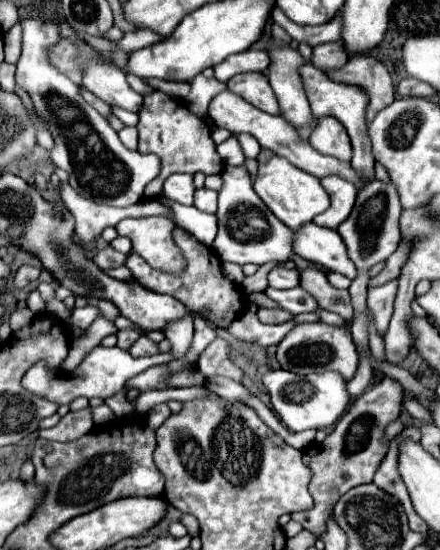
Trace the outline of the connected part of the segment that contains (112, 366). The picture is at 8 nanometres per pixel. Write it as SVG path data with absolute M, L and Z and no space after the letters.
M97 345L97 347L83 359L83 363L81 363L77 369L73 369L71 373L63 373L63 375L61 375L59 371L49 371L43 361L35 363L35 365L23 375L21 385L23 385L25 389L29 389L31 393L35 393L35 395L41 395L41 397L45 397L45 399L49 399L49 401L55 401L57 405L61 405L61 403L71 403L75 397L81 397L81 395L87 397L87 399L91 399L91 397L107 399L107 397L115 395L117 391L121 391L123 385L125 385L125 381L131 379L133 375L149 369L149 367L153 367L153 365L169 363L171 359L173 359L173 353L159 353L159 355L153 355L153 357L135 359L135 357L131 357L127 351L123 351L123 349L119 349L119 347L107 349L107 347Z

